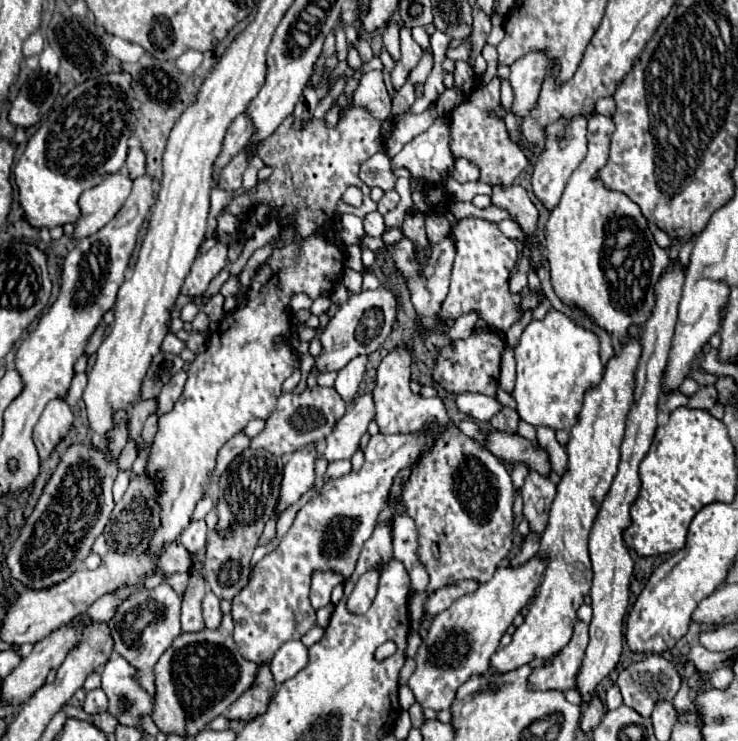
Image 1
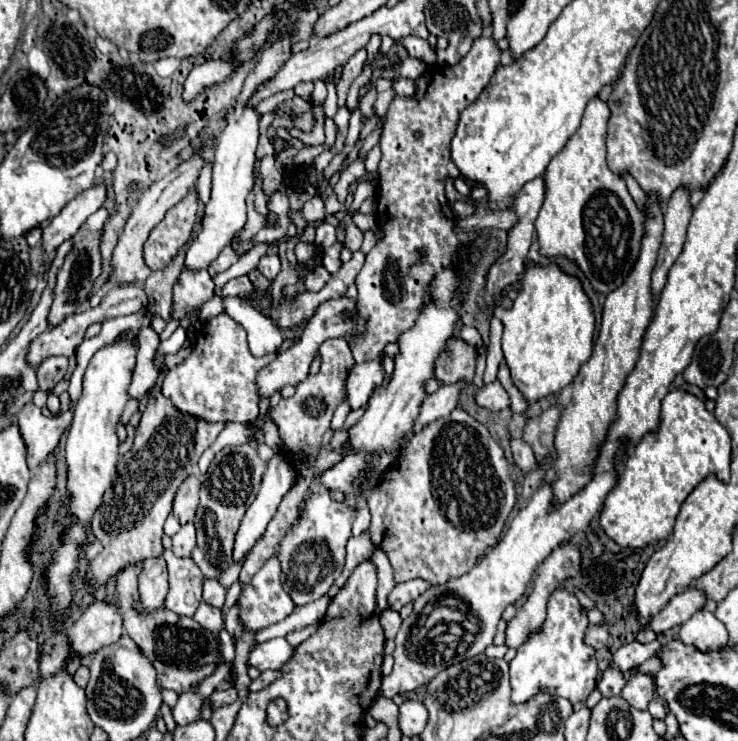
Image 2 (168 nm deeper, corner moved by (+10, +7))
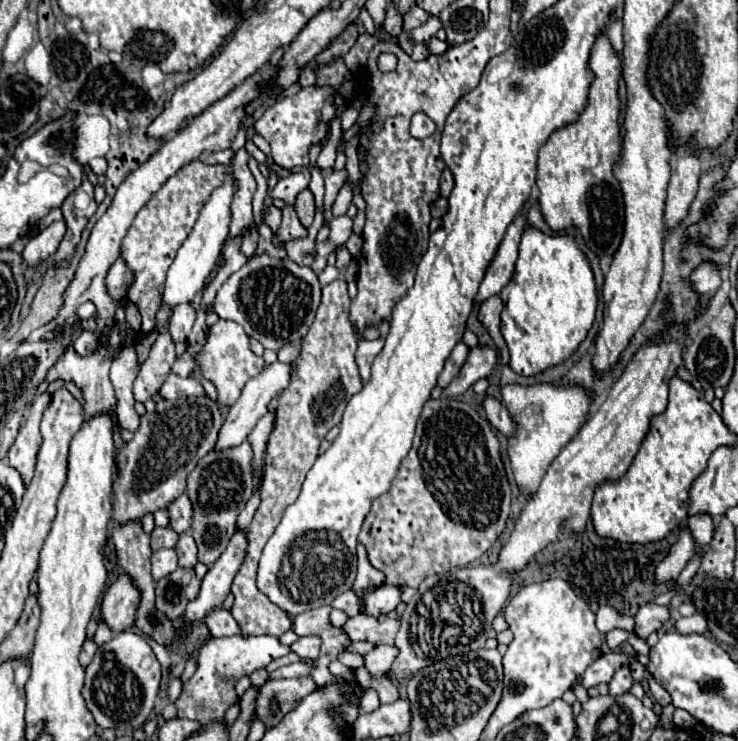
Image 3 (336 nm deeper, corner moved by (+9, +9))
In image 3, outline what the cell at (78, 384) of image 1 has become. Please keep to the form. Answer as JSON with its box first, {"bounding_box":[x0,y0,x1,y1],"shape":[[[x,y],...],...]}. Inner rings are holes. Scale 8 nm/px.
{"bounding_box":[54,178,98,266],"shape":[[[84,178],[82,184],[72,194],[68,194],[68,198],[62,202],[66,234],[54,256],[54,262],[58,266],[66,266],[70,262],[70,258],[74,256],[74,248],[80,240],[80,234],[82,234],[88,218],[96,212],[96,208],[98,208],[98,204],[94,200],[94,186],[88,182],[88,178]]]}

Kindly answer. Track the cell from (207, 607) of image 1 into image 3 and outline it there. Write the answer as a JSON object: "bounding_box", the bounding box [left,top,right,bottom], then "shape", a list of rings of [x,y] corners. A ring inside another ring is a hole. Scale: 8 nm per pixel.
{"bounding_box":[204,608,240,638],"shape":[[[224,608],[214,610],[214,614],[210,614],[210,618],[206,618],[204,622],[210,630],[212,636],[220,638],[220,636],[238,636],[240,634],[240,626],[238,622],[232,618],[232,614]]]}

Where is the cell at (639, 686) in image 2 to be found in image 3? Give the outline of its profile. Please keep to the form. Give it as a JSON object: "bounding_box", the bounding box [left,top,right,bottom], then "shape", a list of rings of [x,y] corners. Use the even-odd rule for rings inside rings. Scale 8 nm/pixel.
{"bounding_box":[608,666,634,696],"shape":[[[620,666],[620,668],[614,672],[612,680],[608,682],[608,690],[610,690],[610,694],[618,696],[618,694],[626,694],[632,684],[634,684],[634,682],[632,682],[632,676],[630,676],[630,668],[628,668],[628,666]]]}

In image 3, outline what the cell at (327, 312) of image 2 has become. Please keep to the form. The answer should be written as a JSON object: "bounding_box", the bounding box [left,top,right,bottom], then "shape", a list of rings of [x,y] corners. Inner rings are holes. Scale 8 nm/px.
{"bounding_box":[214,362,290,452],"shape":[[[274,362],[270,364],[268,368],[264,368],[258,376],[254,376],[242,390],[240,398],[236,400],[236,404],[228,410],[228,416],[220,428],[220,434],[218,434],[218,442],[214,446],[214,450],[222,452],[222,450],[228,450],[228,448],[236,448],[240,446],[248,434],[252,432],[252,428],[256,426],[256,422],[266,414],[266,404],[278,394],[278,390],[284,390],[286,388],[286,382],[290,380],[290,364],[282,364],[282,362]]]}

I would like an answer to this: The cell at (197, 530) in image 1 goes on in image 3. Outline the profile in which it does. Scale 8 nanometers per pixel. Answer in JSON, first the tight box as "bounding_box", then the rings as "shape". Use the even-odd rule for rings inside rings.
{"bounding_box":[176,532,196,568],"shape":[[[184,532],[184,534],[180,534],[180,538],[178,538],[178,544],[176,544],[176,550],[178,550],[178,562],[180,562],[180,566],[184,566],[184,568],[194,568],[196,566],[196,542],[194,542],[194,538],[192,538],[192,534],[190,532]]]}

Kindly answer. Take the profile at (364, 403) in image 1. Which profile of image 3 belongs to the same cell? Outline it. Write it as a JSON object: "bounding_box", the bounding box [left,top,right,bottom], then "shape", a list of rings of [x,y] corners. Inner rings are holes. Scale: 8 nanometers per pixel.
{"bounding_box":[356,338,384,382],"shape":[[[360,338],[358,340],[358,350],[356,350],[356,364],[360,368],[360,376],[364,382],[370,380],[370,366],[374,362],[374,354],[378,354],[382,350],[382,342],[384,338],[376,338],[376,340],[366,340]]]}

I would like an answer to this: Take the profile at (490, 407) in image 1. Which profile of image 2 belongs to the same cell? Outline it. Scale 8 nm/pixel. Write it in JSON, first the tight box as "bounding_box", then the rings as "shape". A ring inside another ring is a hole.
{"bounding_box":[475,380,509,412],"shape":[[[495,380],[493,384],[487,384],[487,386],[483,386],[483,388],[477,390],[475,402],[481,408],[487,408],[491,412],[499,412],[499,410],[503,410],[503,408],[509,406],[509,394],[501,386],[501,382]]]}

